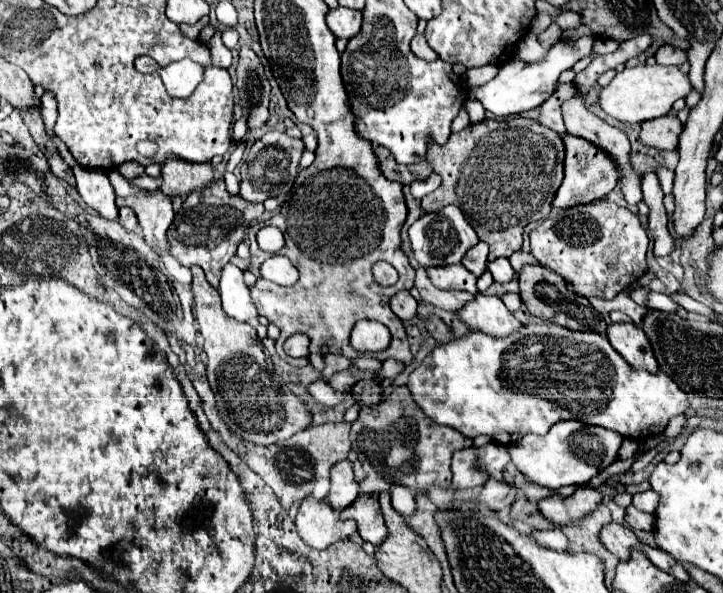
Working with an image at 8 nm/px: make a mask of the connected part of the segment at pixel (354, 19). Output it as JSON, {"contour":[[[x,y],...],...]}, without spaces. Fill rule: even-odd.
{"contour":[[[343,6],[329,10],[327,26],[337,38],[349,40],[349,38],[357,36],[361,30],[361,12],[351,10],[351,8],[343,8]]]}

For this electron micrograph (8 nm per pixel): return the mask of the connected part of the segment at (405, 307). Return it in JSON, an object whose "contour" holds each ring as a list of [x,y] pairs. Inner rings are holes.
{"contour":[[[397,292],[393,298],[391,298],[391,310],[405,322],[405,320],[411,320],[415,314],[417,314],[417,300],[409,294],[409,292]]]}

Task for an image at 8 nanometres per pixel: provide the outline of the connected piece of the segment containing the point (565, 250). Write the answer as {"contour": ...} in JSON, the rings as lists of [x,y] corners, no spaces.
{"contour":[[[597,200],[563,210],[561,214],[547,218],[543,224],[539,224],[529,234],[529,238],[531,254],[535,258],[541,258],[539,264],[573,282],[581,296],[611,300],[621,290],[625,290],[627,284],[637,282],[647,272],[647,232],[643,230],[639,218],[633,212],[607,200]]]}

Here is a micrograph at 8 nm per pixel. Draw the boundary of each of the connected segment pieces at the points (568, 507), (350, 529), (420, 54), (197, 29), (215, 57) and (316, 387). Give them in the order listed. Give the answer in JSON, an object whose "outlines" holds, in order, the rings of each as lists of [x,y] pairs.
{"outlines":[[[[575,490],[571,496],[563,498],[559,494],[547,496],[537,502],[541,514],[551,520],[555,526],[565,526],[575,520],[581,520],[595,506],[601,504],[601,494],[597,490]]],[[[307,496],[301,502],[295,524],[303,542],[315,550],[325,550],[357,532],[355,520],[341,520],[325,500],[317,500],[313,496]]],[[[415,34],[415,38],[411,40],[411,50],[417,58],[423,58],[423,60],[437,60],[437,52],[433,48],[429,48],[427,40],[423,34]]],[[[205,16],[205,18],[201,18],[197,24],[193,24],[193,26],[185,26],[185,28],[181,28],[181,32],[187,36],[187,38],[199,38],[199,34],[201,34],[201,30],[205,28],[209,24],[209,18]]],[[[215,30],[213,38],[209,40],[209,50],[211,50],[211,64],[217,68],[228,69],[233,57],[231,51],[221,42],[221,30]]],[[[321,380],[313,382],[309,386],[309,394],[323,406],[335,406],[335,404],[343,402],[343,398],[345,398],[345,392],[337,392],[327,382],[321,382]]]]}

